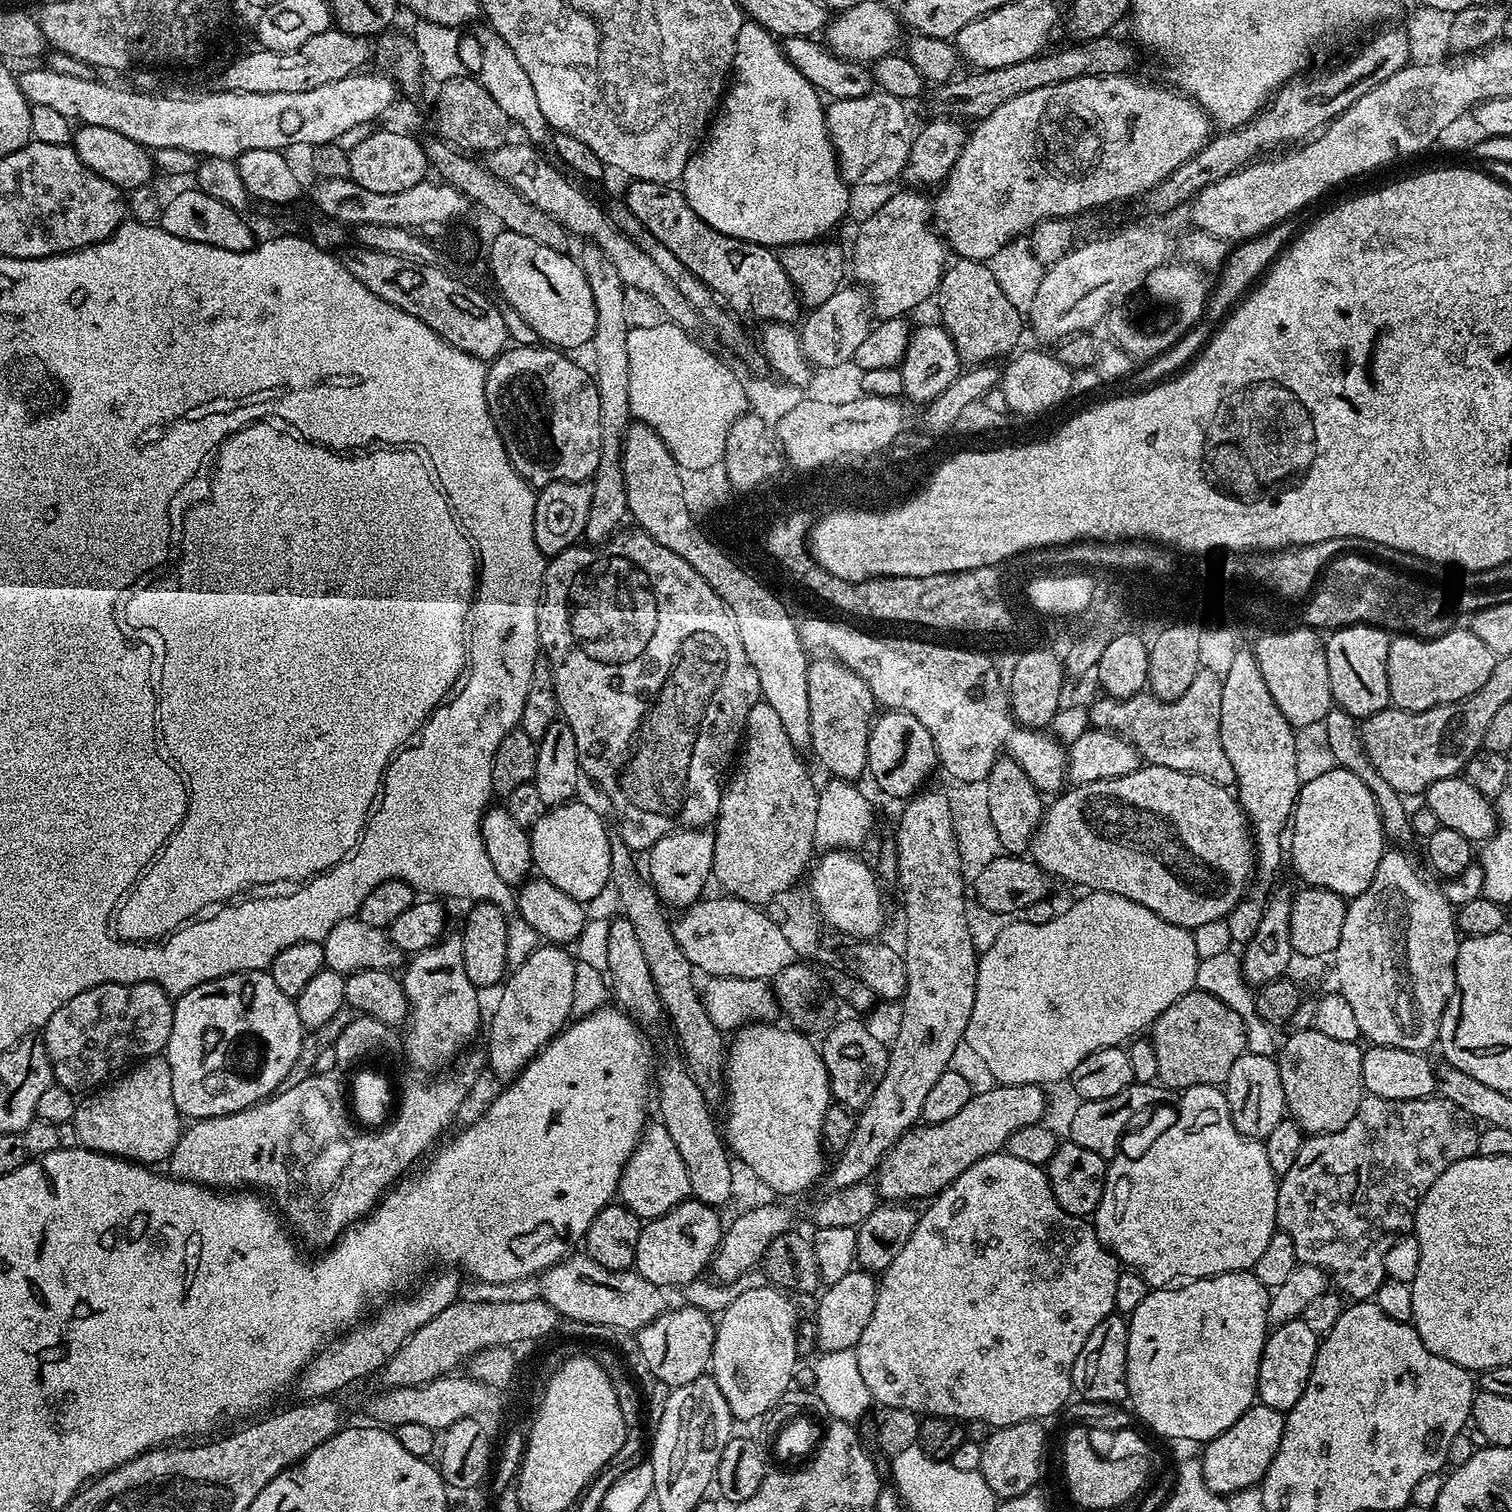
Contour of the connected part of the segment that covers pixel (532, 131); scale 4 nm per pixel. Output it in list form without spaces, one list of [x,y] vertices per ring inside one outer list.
[[[477,25],[474,38],[480,48],[480,73],[478,79],[480,84],[498,103],[502,111],[506,113],[511,123],[516,123],[526,134],[525,139],[532,144],[547,141],[550,134],[550,125],[541,107],[538,106],[538,98],[534,92],[534,86],[530,85],[530,78],[525,74],[521,63],[515,57],[510,46],[506,45],[505,39],[491,25]]]

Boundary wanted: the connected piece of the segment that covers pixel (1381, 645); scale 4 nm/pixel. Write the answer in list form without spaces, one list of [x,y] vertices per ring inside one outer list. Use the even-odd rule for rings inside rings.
[[[1352,624],[1327,633],[1324,640],[1326,666],[1330,670],[1330,690],[1335,707],[1351,716],[1367,718],[1392,704],[1388,681],[1388,659],[1392,649],[1389,633],[1367,624]]]

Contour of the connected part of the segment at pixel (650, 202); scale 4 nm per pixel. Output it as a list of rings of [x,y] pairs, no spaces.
[[[632,180],[629,188],[625,190],[622,203],[628,212],[642,222],[642,226],[654,234],[682,262],[689,268],[702,283],[711,288],[717,297],[737,317],[749,316],[752,320],[771,322],[774,324],[791,325],[795,316],[802,312],[802,304],[798,299],[798,293],[792,287],[788,275],[780,264],[780,257],[771,247],[755,244],[742,238],[734,238],[714,230],[688,205],[683,191],[679,187],[667,184],[655,184],[649,180]]]

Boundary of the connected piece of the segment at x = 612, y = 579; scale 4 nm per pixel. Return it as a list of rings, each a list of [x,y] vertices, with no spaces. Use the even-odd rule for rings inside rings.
[[[620,530],[599,546],[567,548],[566,551],[559,552],[547,561],[544,584],[560,585],[556,588],[556,601],[553,604],[542,602],[538,606],[538,634],[543,655],[552,668],[559,711],[570,726],[570,730],[574,730],[580,771],[587,779],[589,776],[596,783],[593,785],[599,791],[608,795],[611,811],[613,813],[616,811],[620,815],[619,835],[634,853],[640,854],[651,849],[657,840],[669,836],[677,829],[704,828],[715,821],[716,815],[720,813],[722,781],[741,747],[750,710],[754,705],[761,703],[762,697],[758,674],[750,658],[746,658],[746,646],[742,646],[742,637],[738,635],[738,622],[730,606],[726,606],[726,602],[718,598],[718,594],[706,582],[706,578],[702,578],[702,574],[698,574],[698,570],[694,570],[694,566],[690,566],[686,558],[662,546],[647,532],[635,531]]]

